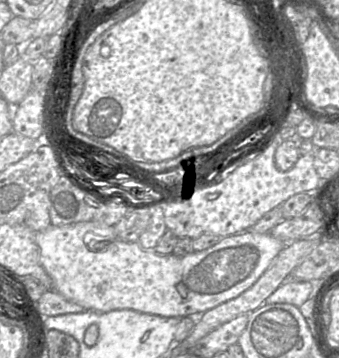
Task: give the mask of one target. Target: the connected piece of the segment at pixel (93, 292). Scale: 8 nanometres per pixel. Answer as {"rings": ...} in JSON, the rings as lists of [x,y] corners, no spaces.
{"rings":[[[78,222],[64,226],[50,225],[36,233],[39,248],[39,263],[52,280],[52,288],[67,300],[86,311],[106,313],[113,310],[134,310],[143,314],[161,317],[183,318],[206,311],[238,297],[249,289],[270,267],[285,243],[270,233],[259,234],[245,231],[222,238],[219,243],[183,257],[174,254],[159,255],[154,250],[145,250],[137,242],[118,239],[114,226],[98,222]]]}

